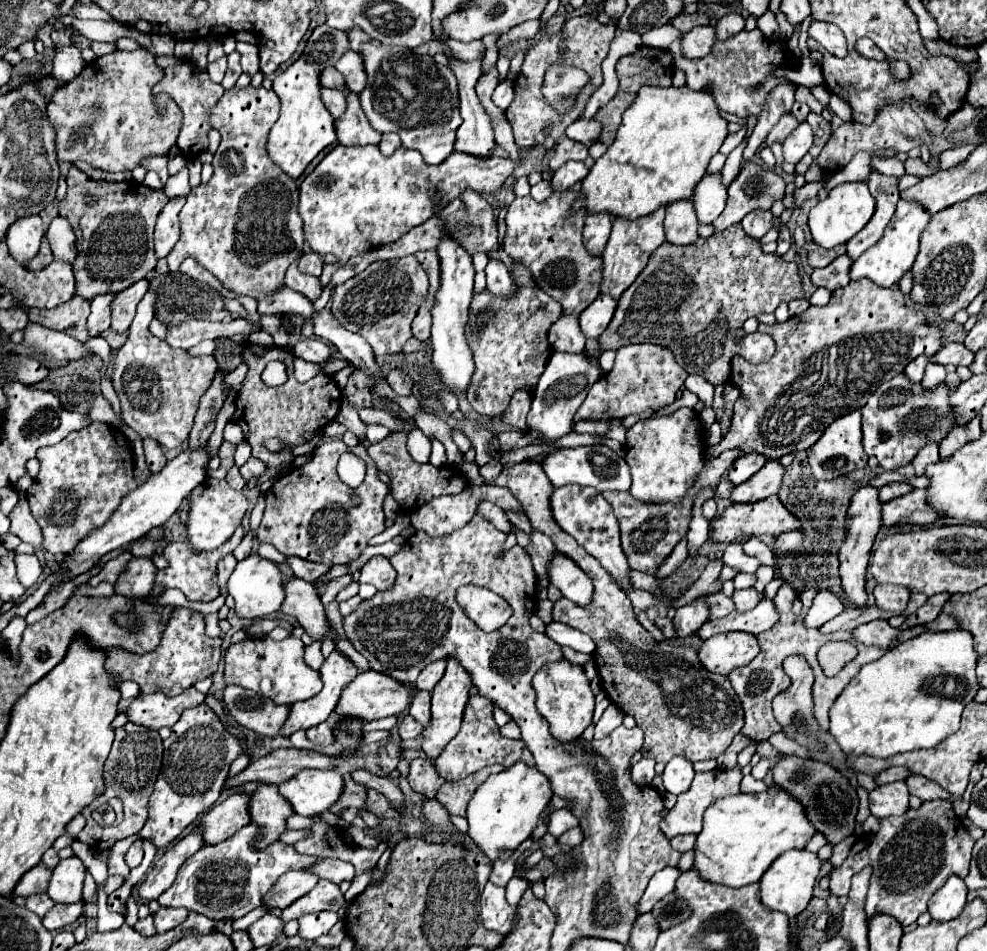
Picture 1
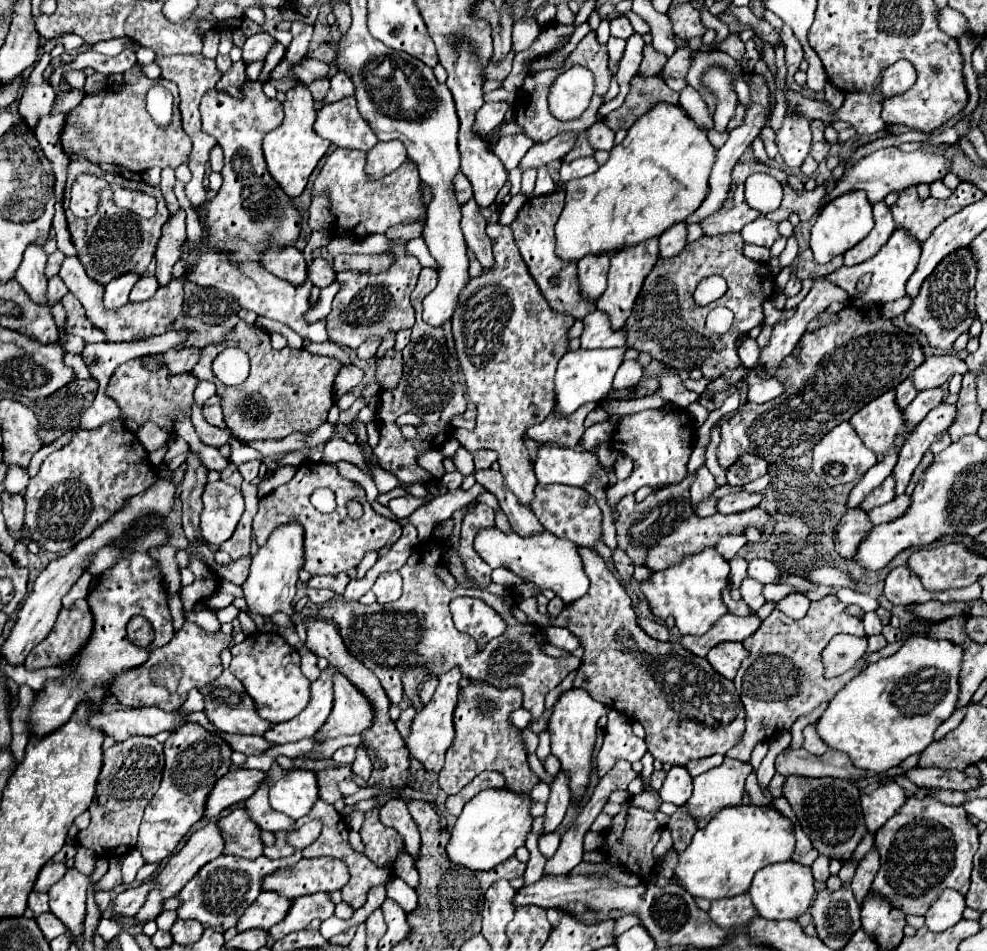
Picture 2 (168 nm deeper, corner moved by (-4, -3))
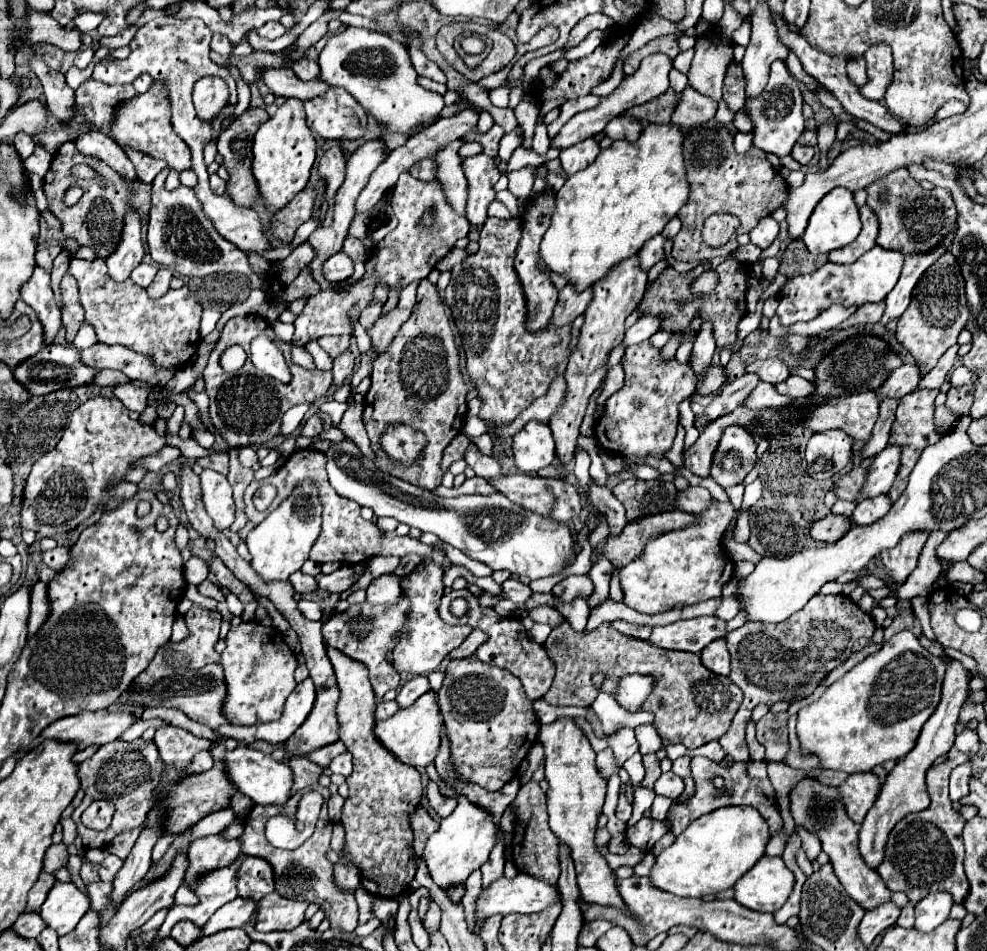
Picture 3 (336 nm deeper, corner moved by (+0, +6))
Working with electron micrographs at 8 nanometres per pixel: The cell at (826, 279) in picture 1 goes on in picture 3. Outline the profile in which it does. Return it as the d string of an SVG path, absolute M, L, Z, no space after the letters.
M743 375L739 379L729 381L719 393L717 397L711 401L711 405L705 407L703 415L695 419L695 427L701 429L705 427L709 421L715 421L721 415L727 415L731 411L735 411L739 407L739 403L743 403L743 399L751 393L751 389L759 383L757 375Z

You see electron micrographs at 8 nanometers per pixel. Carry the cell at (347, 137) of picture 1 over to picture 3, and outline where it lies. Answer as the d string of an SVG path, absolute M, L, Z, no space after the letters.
M331 87L305 103L307 125L323 139L361 139L367 127L365 109L341 87Z

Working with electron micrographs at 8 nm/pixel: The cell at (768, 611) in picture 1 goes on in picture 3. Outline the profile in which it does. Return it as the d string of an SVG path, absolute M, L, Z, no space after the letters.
M715 615L695 617L665 627L653 627L651 637L647 641L653 643L655 647L669 649L669 651L701 653L703 647L707 647L711 641L727 635L725 625L727 623L717 619Z

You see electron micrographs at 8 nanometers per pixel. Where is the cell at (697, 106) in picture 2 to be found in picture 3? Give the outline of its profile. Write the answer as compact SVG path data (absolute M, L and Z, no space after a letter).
M687 87L681 99L681 105L673 111L671 123L681 127L681 121L685 127L699 127L699 125L709 125L715 117L717 103L713 99L707 99L699 95L693 87Z

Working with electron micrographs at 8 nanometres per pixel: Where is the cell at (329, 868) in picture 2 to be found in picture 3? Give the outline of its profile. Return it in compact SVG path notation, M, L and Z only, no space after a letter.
M245 857L239 865L239 897L259 901L273 891L273 869L265 859Z

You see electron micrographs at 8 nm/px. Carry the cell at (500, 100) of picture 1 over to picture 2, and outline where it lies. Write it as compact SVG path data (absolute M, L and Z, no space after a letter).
M509 102L483 104L483 108L477 112L477 120L475 120L475 128L473 130L477 134L481 134L481 136L487 134L487 132L491 132L491 130L495 130L503 122L509 106L511 106Z

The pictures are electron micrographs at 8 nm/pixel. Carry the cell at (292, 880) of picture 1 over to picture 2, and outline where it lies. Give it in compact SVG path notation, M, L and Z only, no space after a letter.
M261 892L255 904L251 904L251 908L247 908L247 912L239 918L237 930L239 932L251 928L269 930L279 920L283 920L283 916L287 916L287 912L291 910L291 902L293 902L291 898L279 892Z

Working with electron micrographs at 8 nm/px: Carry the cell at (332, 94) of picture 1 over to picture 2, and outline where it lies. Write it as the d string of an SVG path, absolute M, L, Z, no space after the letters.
M315 80L315 82L309 86L315 102L319 102L319 100L323 100L323 96L327 96L327 88L329 88L329 80Z

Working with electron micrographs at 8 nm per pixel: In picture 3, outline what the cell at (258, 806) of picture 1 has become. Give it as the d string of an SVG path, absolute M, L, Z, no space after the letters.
M211 835L193 841L187 853L187 887L195 891L195 879L199 879L199 875L207 875L207 871L215 871L217 867L229 867L239 857L239 847L239 839L225 841L221 835Z

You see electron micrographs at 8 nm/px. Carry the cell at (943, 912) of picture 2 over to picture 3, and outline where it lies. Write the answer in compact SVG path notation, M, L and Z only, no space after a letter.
M931 893L921 899L915 907L915 929L929 933L939 927L953 907L953 897L949 893Z

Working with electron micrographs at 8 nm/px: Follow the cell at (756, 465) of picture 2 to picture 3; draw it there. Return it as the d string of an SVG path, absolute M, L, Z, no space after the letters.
M731 425L723 431L723 439L715 449L711 473L723 489L733 487L745 479L745 475L755 465L755 441L745 427Z

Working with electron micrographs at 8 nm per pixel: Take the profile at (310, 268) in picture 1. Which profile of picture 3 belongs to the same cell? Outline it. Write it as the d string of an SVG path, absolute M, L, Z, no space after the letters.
M341 251L337 255L333 255L331 259L325 261L323 265L323 273L329 281L335 281L335 283L341 283L345 279L349 279L353 275L353 261Z

